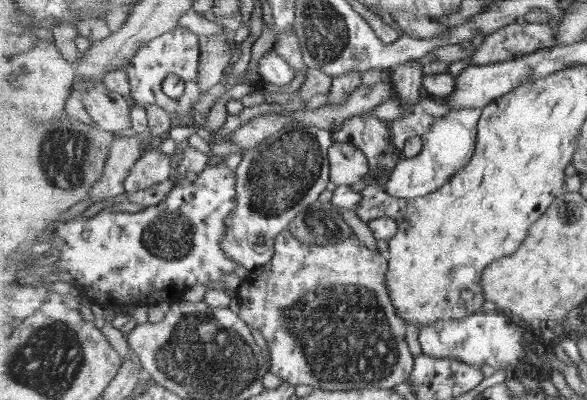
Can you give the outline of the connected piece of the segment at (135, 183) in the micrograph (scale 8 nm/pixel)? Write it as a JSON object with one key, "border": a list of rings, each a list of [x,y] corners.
{"border":[[[156,147],[147,150],[133,166],[132,173],[126,179],[125,188],[129,193],[148,190],[165,180],[170,180],[173,158]]]}

